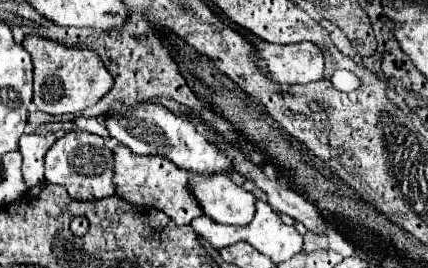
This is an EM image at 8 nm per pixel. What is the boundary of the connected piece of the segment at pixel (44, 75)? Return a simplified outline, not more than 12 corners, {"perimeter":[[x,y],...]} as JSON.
{"perimeter":[[26,35],[34,105],[80,113],[114,85],[100,55]]}

